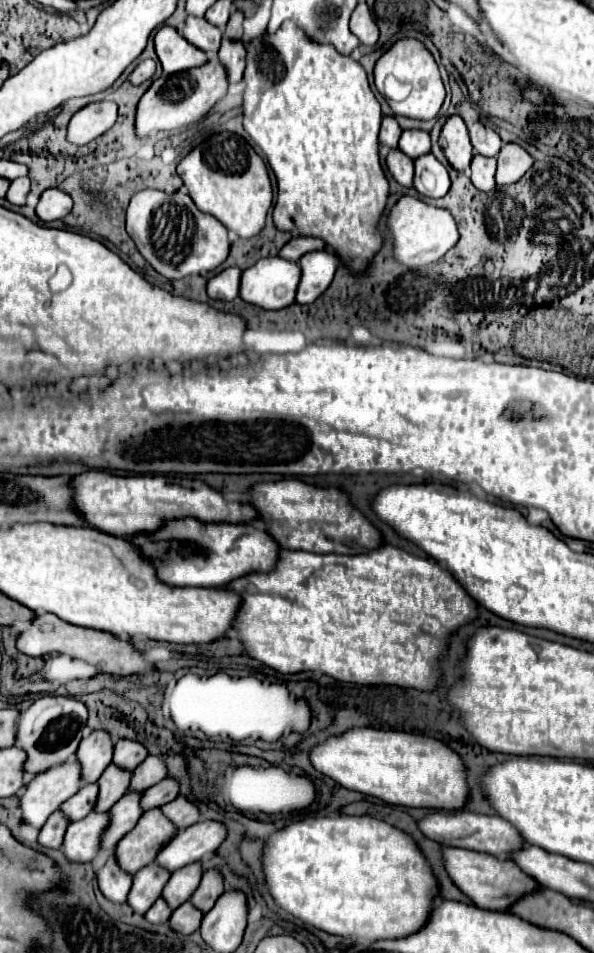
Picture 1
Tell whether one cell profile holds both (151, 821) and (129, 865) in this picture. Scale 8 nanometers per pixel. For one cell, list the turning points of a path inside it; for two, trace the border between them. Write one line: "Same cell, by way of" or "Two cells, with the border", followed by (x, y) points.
Same cell, by way of (142, 845)

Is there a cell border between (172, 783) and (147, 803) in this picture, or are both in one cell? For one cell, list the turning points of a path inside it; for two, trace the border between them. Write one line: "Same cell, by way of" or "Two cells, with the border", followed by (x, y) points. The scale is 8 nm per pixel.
Same cell, by way of (159, 792)

